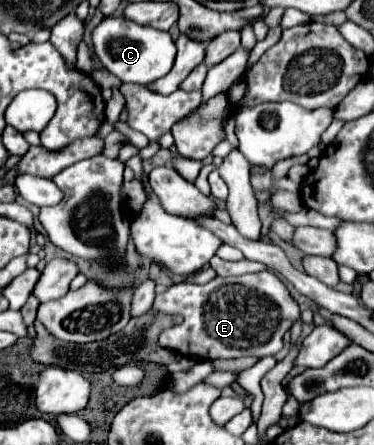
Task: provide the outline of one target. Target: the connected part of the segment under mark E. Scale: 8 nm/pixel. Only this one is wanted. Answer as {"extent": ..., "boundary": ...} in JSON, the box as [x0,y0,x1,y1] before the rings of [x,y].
{"extent":[155,269,301,359],"boundary":[[[265,269],[241,277],[215,277],[205,285],[177,283],[155,297],[155,305],[167,315],[181,315],[183,323],[163,331],[159,343],[185,357],[195,359],[231,359],[277,355],[283,347],[283,335],[299,319],[301,311],[281,279]]]}

